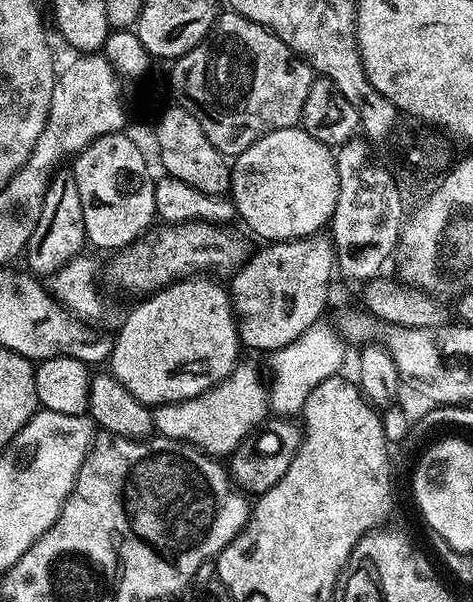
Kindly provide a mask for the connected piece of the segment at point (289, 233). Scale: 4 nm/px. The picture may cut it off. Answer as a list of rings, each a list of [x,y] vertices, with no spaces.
[[[300,125],[296,127],[288,127],[287,129],[279,129],[267,133],[263,137],[259,137],[247,149],[243,149],[243,153],[235,156],[231,163],[229,172],[229,191],[231,192],[231,202],[235,208],[236,214],[241,215],[241,219],[258,235],[261,241],[278,241],[278,240],[299,240],[307,239],[318,234],[317,231],[321,226],[328,224],[333,218],[333,210],[337,204],[337,194],[339,193],[339,177],[337,176],[337,161],[334,152],[331,150],[330,144],[317,139],[311,133],[304,130]]]

